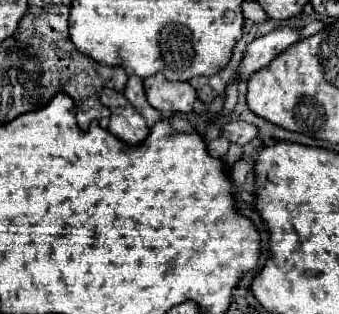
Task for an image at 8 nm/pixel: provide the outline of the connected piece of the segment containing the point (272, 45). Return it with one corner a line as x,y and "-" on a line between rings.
278,27
258,39
254,39
248,49
246,55
238,67
238,75
242,81
246,81
254,71
258,71
260,67
268,65
272,61
272,57
280,55
286,47
290,47
292,43
298,41
298,37
302,35
302,29
294,29
294,27

